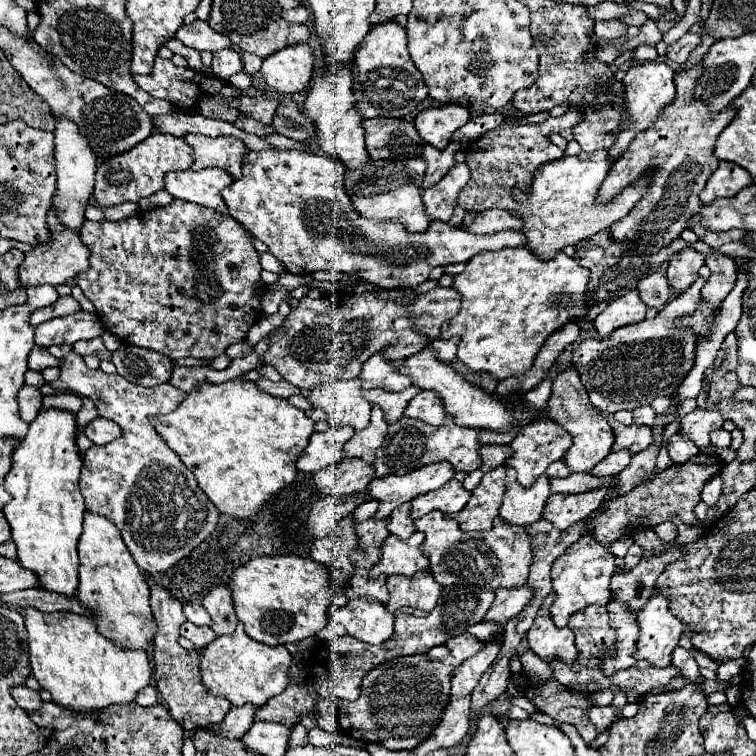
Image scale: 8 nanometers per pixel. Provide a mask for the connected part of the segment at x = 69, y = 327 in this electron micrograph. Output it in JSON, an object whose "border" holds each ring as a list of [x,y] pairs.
{"border":[[[77,312],[63,318],[53,318],[49,322],[43,322],[35,328],[35,346],[49,348],[53,344],[75,344],[77,340],[89,340],[97,338],[103,332],[101,320],[97,320],[97,314],[89,312]]]}

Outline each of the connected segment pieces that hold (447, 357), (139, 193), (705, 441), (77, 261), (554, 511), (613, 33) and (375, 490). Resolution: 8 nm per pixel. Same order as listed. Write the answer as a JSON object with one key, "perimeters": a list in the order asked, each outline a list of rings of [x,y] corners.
{"perimeters":[[[[452,337],[450,339],[435,339],[431,342],[433,350],[437,352],[437,356],[443,360],[443,362],[455,362],[457,356],[455,356],[455,348],[459,344],[459,339],[457,337]]],[[[153,132],[153,136],[145,138],[141,144],[133,146],[125,154],[107,156],[97,162],[97,178],[95,178],[95,200],[99,206],[113,206],[119,202],[139,202],[145,196],[151,196],[163,190],[163,178],[173,170],[187,170],[193,164],[193,150],[185,144],[183,138],[175,138],[169,134]]],[[[697,408],[679,420],[681,434],[693,440],[697,448],[705,454],[713,454],[713,450],[709,448],[709,442],[711,442],[709,434],[721,426],[723,426],[721,414],[713,410],[703,410],[703,408]]],[[[51,210],[47,216],[47,228],[53,240],[49,240],[43,246],[35,246],[33,250],[25,252],[25,258],[19,266],[19,284],[23,288],[27,286],[37,286],[37,284],[49,284],[49,286],[59,286],[67,278],[77,276],[77,272],[85,270],[89,266],[89,250],[81,244],[79,234],[71,234],[65,230],[65,226],[57,220],[57,214]]],[[[605,488],[585,494],[551,494],[543,508],[543,518],[555,528],[569,528],[571,524],[585,520],[593,510],[597,510],[605,496]]],[[[621,20],[595,22],[595,36],[597,38],[619,38],[619,36],[625,36],[625,32],[627,32],[627,24],[623,24]]],[[[429,464],[403,476],[375,478],[367,486],[371,498],[379,502],[379,510],[373,514],[373,518],[387,518],[393,508],[411,502],[419,494],[441,488],[453,478],[453,474],[455,472],[449,468],[449,464]]]]}

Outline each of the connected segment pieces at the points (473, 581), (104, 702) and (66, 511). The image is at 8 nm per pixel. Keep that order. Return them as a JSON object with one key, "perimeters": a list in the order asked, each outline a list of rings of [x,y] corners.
{"perimeters":[[[[439,510],[425,514],[415,520],[415,528],[425,534],[421,550],[431,562],[431,574],[441,586],[481,586],[489,590],[513,588],[527,582],[529,564],[531,564],[531,542],[523,528],[503,522],[503,532],[495,534],[469,534],[457,528],[457,522],[445,518]]],[[[33,608],[25,610],[25,626],[29,632],[29,664],[31,674],[39,682],[43,690],[47,690],[53,696],[53,702],[61,708],[67,708],[75,714],[89,714],[89,712],[101,712],[115,704],[129,704],[137,698],[137,694],[151,684],[151,666],[149,658],[141,650],[127,650],[105,636],[101,636],[89,616],[71,614],[71,612],[55,612],[45,614],[37,612]]],[[[49,408],[37,414],[29,424],[29,434],[13,452],[11,470],[5,478],[11,502],[3,508],[17,544],[19,564],[37,576],[39,588],[71,598],[77,596],[77,542],[85,514],[79,490],[83,458],[75,444],[75,428],[75,416],[67,410]]]]}

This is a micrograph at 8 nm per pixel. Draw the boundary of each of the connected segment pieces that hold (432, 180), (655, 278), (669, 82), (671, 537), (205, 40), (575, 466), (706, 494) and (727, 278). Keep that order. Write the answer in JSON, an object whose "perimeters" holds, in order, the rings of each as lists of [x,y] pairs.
{"perimeters":[[[[457,142],[449,144],[443,150],[437,150],[437,148],[429,146],[429,144],[425,146],[423,160],[427,162],[427,172],[425,172],[425,178],[423,178],[423,184],[421,184],[423,190],[429,188],[429,186],[433,186],[433,184],[437,184],[449,172],[449,168],[455,164],[453,154],[457,152],[457,148],[459,148]]],[[[659,272],[645,276],[639,282],[637,290],[641,294],[641,300],[647,306],[653,306],[653,308],[663,308],[671,298],[671,286],[669,286],[667,278],[663,274],[659,274]]],[[[661,60],[635,64],[633,68],[627,70],[627,74],[623,78],[623,86],[625,86],[625,116],[623,116],[621,132],[617,134],[615,144],[607,150],[611,164],[621,156],[621,152],[625,152],[625,148],[629,146],[629,142],[633,140],[633,136],[637,132],[645,130],[653,120],[657,120],[657,116],[661,114],[661,110],[673,102],[673,96],[675,96],[673,76],[675,76],[673,70],[665,62],[661,62]]],[[[663,522],[659,526],[653,528],[657,538],[663,540],[663,542],[675,542],[677,540],[677,526],[673,522]]],[[[195,20],[193,24],[183,24],[177,34],[175,34],[177,40],[181,40],[185,46],[189,48],[195,48],[195,50],[209,50],[209,52],[217,52],[221,48],[227,48],[227,46],[233,46],[233,42],[215,32],[207,22],[201,22],[201,20]]],[[[567,368],[555,378],[553,392],[547,400],[543,414],[547,416],[547,420],[561,424],[573,436],[573,446],[563,456],[563,462],[569,466],[571,472],[589,472],[595,464],[599,464],[611,452],[613,430],[611,430],[609,422],[603,416],[599,416],[599,412],[589,402],[587,390],[581,384],[575,368]]],[[[715,476],[711,478],[705,486],[703,486],[703,492],[701,492],[701,500],[707,504],[707,506],[713,506],[721,496],[721,478]]],[[[711,254],[705,258],[705,264],[709,266],[711,276],[703,286],[701,298],[705,302],[719,304],[737,282],[737,262],[725,254]]]]}

